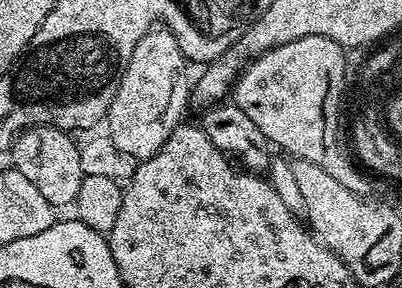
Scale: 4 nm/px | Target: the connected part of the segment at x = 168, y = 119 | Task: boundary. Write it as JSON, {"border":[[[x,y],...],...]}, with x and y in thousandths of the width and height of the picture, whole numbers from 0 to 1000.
{"border":[[[376,94],[366,122],[336,156],[306,274],[299,278],[296,316],[289,319],[286,344],[279,347],[276,372],[269,378],[261,448],[286,510],[343,559],[391,535],[433,451],[458,424],[455,399],[473,368],[478,313],[502,274],[510,229],[507,215],[480,212],[455,191],[443,139],[415,94]]]}

